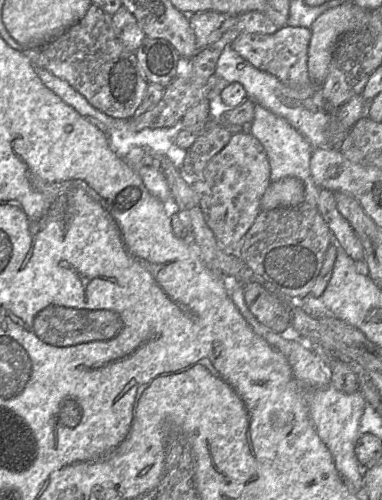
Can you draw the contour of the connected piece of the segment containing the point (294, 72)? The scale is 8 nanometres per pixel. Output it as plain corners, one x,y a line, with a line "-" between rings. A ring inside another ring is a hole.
283,26
274,34
249,33
232,42
232,48
255,68
274,75
289,86
306,86
311,81
308,74
308,50
311,31
305,27

